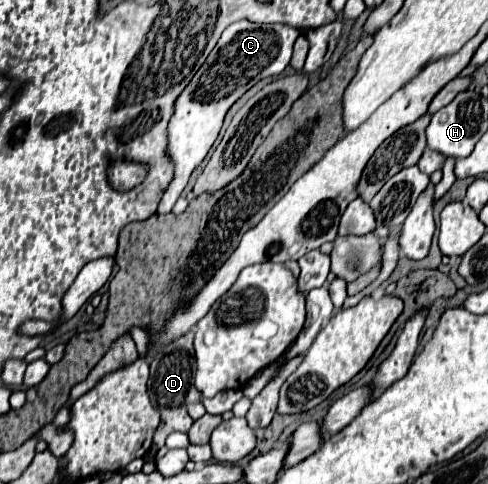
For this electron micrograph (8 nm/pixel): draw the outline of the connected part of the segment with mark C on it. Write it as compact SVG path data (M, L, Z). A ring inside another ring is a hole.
M247 19L231 23L215 49L209 53L207 61L201 65L203 81L189 81L189 85L181 91L175 101L173 115L167 125L167 157L175 167L175 175L165 189L157 213L169 213L185 189L193 169L205 159L213 141L219 135L221 123L229 107L259 79L269 75L279 75L289 65L293 43L297 39L297 31L289 25L259 25Z

